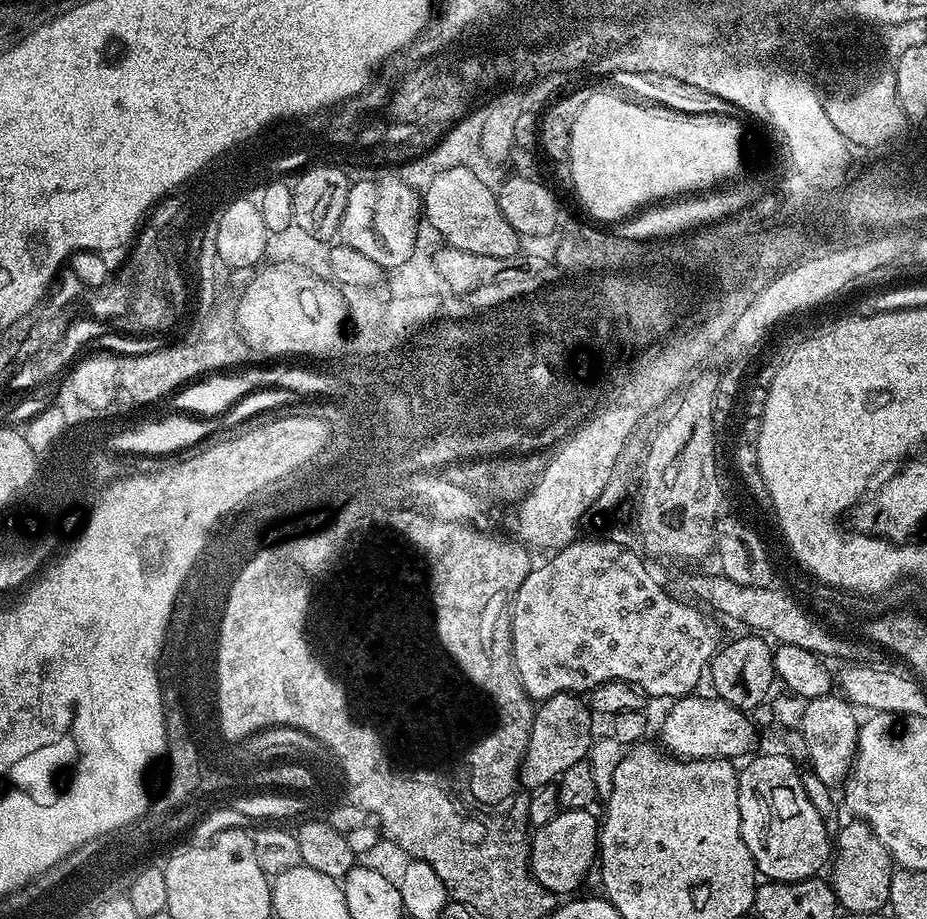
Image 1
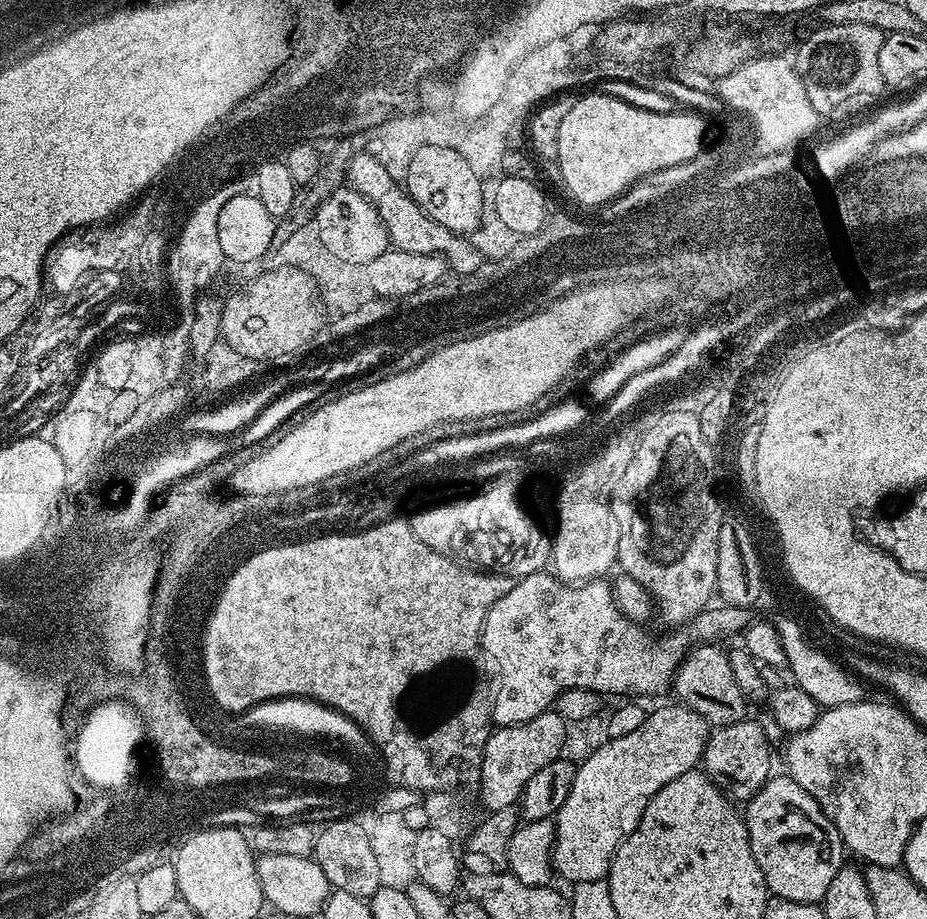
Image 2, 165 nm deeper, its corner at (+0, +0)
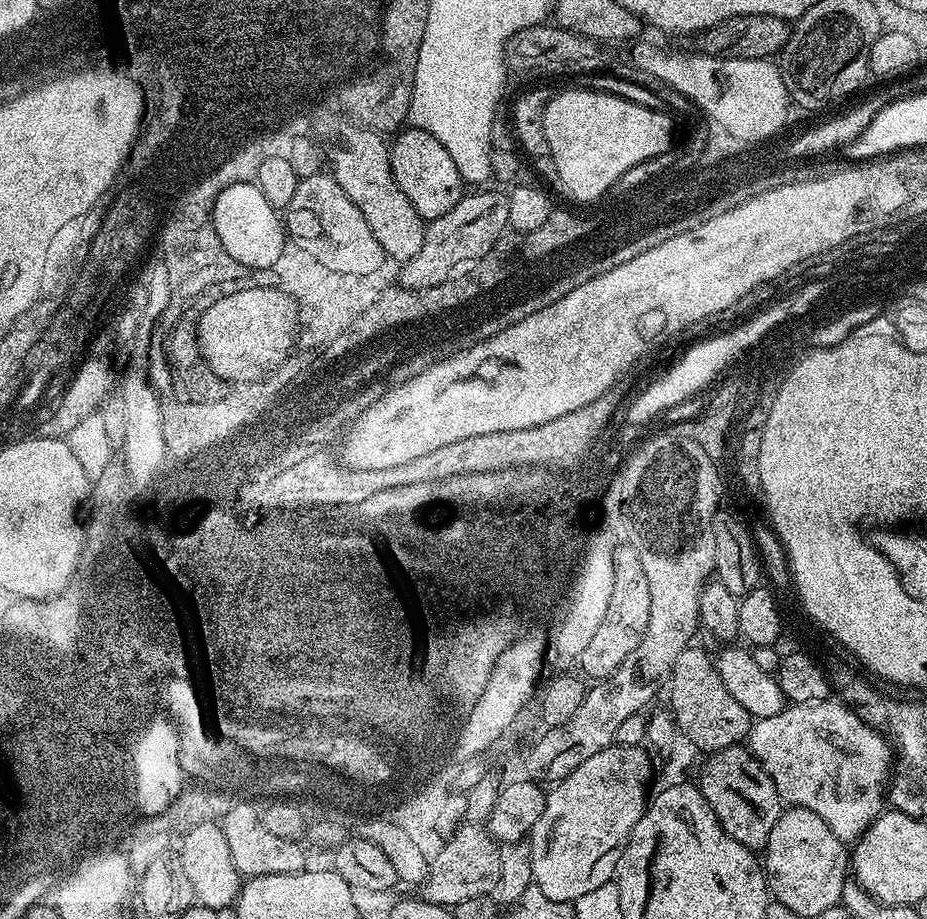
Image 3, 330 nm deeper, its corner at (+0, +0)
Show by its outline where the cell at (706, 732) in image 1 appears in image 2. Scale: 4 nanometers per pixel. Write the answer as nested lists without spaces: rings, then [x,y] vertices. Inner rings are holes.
[[[671,702],[657,712],[649,711],[642,726],[623,738],[605,739],[584,761],[579,761],[570,795],[557,810],[556,841],[552,867],[569,885],[607,877],[608,868],[622,839],[620,815],[635,800],[647,801],[674,778],[693,771],[701,763],[710,725],[694,710]]]

